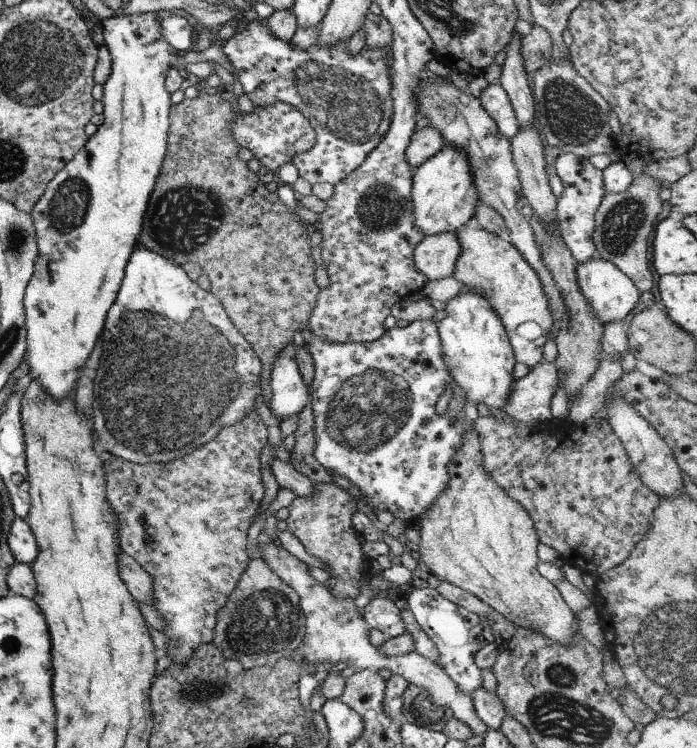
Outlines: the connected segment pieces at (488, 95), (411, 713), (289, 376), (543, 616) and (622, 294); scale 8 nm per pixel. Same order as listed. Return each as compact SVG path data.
M498 81L490 83L480 94L480 102L488 116L496 122L500 134L504 134L508 140L518 132L518 120L514 114L514 108L506 90Z
M409 684L408 688L404 691L402 712L403 720L410 722L410 724L417 724L424 728L429 728L433 731L441 731L447 723L447 717L451 716L450 709L446 709L442 705L435 703L428 690L424 690L424 688L413 684Z
M296 331L293 342L278 352L274 362L270 382L272 396L268 407L278 420L297 416L310 402L310 392L304 384L296 359L295 348L302 346L305 346L302 332Z
M458 391L453 392L449 400L446 414L466 424L466 434L462 436L462 446L452 456L448 464L448 488L436 498L436 502L428 508L419 518L420 522L420 561L425 562L429 570L440 580L450 582L471 592L486 604L500 612L504 618L512 621L516 628L530 628L534 632L548 636L550 640L568 646L572 644L572 636L576 629L576 618L572 609L562 598L557 585L544 578L536 568L538 566L537 548L539 536L536 534L534 522L527 510L522 508L516 500L512 500L484 470L482 448L478 440L478 432L474 428L474 421L466 421L465 404L467 398L459 396Z
M593 257L577 265L577 280L586 302L590 304L594 316L602 322L602 324L610 324L610 322L623 321L638 303L641 292L638 287L626 276L618 266L614 266L612 262L604 260L600 257Z

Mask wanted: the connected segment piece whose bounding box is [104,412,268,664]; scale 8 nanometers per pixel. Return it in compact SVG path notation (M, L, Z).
M250 412L244 420L236 422L234 426L226 426L222 428L216 438L212 438L208 444L196 448L194 452L186 454L184 458L176 458L176 460L170 460L170 462L160 462L160 464L144 464L144 466L136 466L132 462L122 462L122 458L114 458L112 462L104 464L104 470L106 470L106 496L110 506L116 510L116 534L118 534L118 542L120 542L120 548L130 556L134 558L148 574L152 576L154 580L154 608L164 616L164 634L168 639L166 646L166 656L172 660L172 664L186 664L190 662L194 650L200 646L200 644L212 643L214 640L214 627L216 626L216 614L219 610L222 610L230 598L230 594L234 592L242 574L246 572L250 557L247 553L247 536L248 528L253 522L254 518L258 515L258 509L260 508L260 502L264 498L264 483L262 483L262 472L260 468L260 450L264 450L264 446L268 443L268 431L266 431L266 425L256 412Z

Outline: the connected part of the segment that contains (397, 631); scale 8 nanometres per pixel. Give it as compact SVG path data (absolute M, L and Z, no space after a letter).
M376 594L362 608L362 616L370 628L381 630L390 639L396 638L407 632L401 616L402 607L402 603Z

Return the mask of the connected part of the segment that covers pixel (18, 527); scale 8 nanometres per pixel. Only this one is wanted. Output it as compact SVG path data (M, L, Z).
M14 517L14 524L8 537L8 544L16 563L34 564L38 556L38 544L27 520Z

